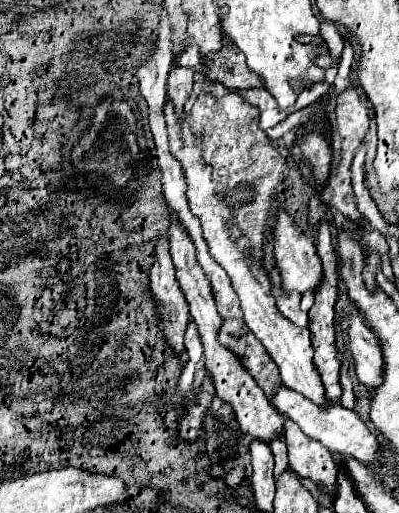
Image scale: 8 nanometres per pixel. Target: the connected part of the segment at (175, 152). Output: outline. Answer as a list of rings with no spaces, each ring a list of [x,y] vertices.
[[[167,97],[167,101],[165,101],[163,113],[165,113],[165,123],[167,123],[167,133],[169,133],[169,149],[171,149],[171,155],[181,163],[181,169],[183,169],[183,173],[185,173],[185,181],[187,181],[185,195],[187,195],[187,201],[189,201],[189,209],[191,209],[191,213],[201,221],[203,237],[205,237],[205,241],[207,241],[207,245],[209,245],[211,257],[227,271],[227,275],[229,275],[229,279],[231,279],[231,285],[233,285],[233,289],[235,289],[237,295],[239,295],[245,325],[255,333],[255,337],[263,343],[263,347],[265,347],[267,353],[271,355],[271,359],[277,363],[283,383],[285,383],[289,389],[299,391],[305,399],[313,401],[315,405],[327,407],[329,401],[327,401],[327,397],[325,397],[323,381],[321,381],[321,375],[319,375],[319,371],[317,371],[317,367],[315,367],[315,363],[313,363],[313,353],[315,353],[315,351],[313,351],[313,347],[311,347],[311,333],[309,333],[309,329],[293,325],[289,319],[285,319],[285,317],[277,311],[277,307],[275,307],[275,297],[273,297],[271,291],[269,291],[269,277],[267,277],[265,269],[253,269],[251,263],[245,261],[245,249],[241,249],[241,245],[237,245],[237,243],[229,237],[229,227],[227,227],[227,225],[229,225],[229,217],[233,217],[233,215],[229,213],[229,205],[225,205],[225,201],[221,201],[221,193],[217,193],[217,187],[215,187],[213,177],[211,177],[213,169],[211,169],[209,165],[205,165],[205,161],[203,161],[203,157],[201,157],[201,147],[197,147],[197,135],[193,135],[193,131],[191,131],[191,127],[189,127],[189,121],[187,121],[187,115],[177,117],[177,115],[175,115],[175,107],[173,107],[173,103],[169,101],[169,97]]]

